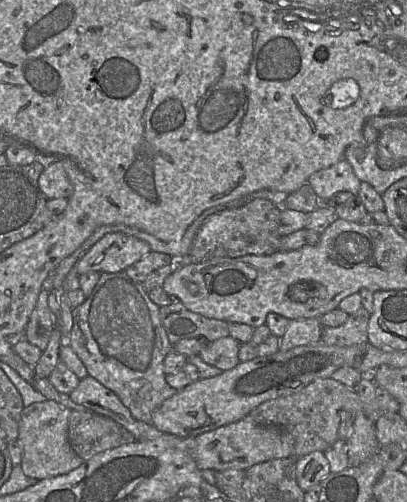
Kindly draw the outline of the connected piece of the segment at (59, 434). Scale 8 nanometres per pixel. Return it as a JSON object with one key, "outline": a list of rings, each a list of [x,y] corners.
{"outline":[[[49,399],[23,408],[17,441],[22,448],[20,465],[26,476],[39,481],[67,474],[85,462],[74,452],[68,439],[70,414],[70,409]]]}

